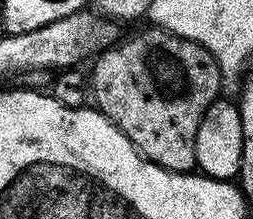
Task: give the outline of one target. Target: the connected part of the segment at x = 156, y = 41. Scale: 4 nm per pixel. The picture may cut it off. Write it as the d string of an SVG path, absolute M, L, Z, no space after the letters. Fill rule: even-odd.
M152 28L138 37L131 38L130 41L123 42L118 49L106 48L92 62L94 65L93 77L91 73L91 93L92 96L93 93L97 96L96 108L132 139L133 146L142 157L162 165L172 173L188 173L197 163L195 139L199 123L207 107L222 96L223 70L217 64L216 57L203 46L196 45L194 41L185 41L182 37L176 37L174 33L162 31L160 28Z

